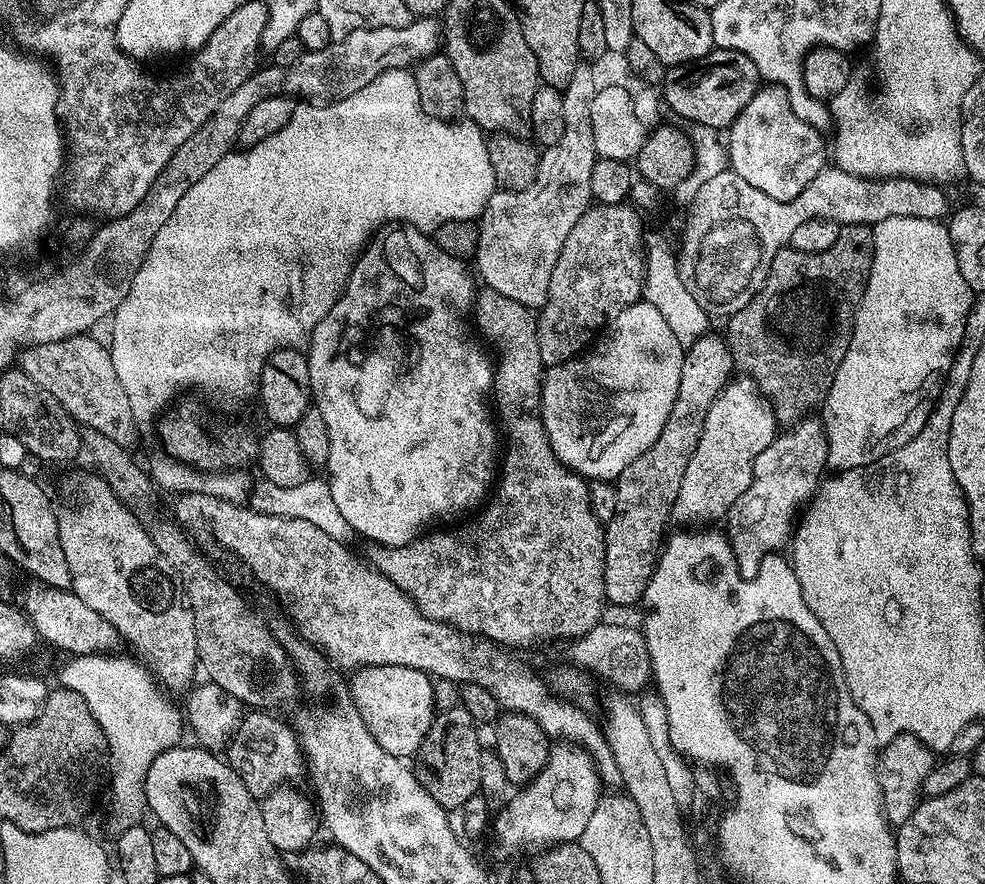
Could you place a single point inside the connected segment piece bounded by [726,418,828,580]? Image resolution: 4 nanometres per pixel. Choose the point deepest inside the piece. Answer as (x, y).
(786, 473)

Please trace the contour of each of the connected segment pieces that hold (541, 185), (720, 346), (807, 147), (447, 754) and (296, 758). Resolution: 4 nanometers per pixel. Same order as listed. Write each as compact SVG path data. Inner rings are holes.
M581 62L568 85L562 89L562 111L566 130L553 148L543 149L534 182L526 190L498 190L486 202L478 217L480 233L474 268L491 291L533 310L543 308L550 290L554 262L562 254L562 242L574 230L578 218L593 203L590 194L590 170L598 159L594 134L590 130L590 105L596 88L592 65Z
M705 334L687 345L682 378L678 378L678 398L674 398L674 410L670 410L662 434L658 434L654 446L650 446L646 454L634 458L614 481L614 514L603 525L604 598L609 605L628 608L641 603L662 541L669 531L668 520L673 519L672 507L678 498L682 477L686 475L686 466L690 466L694 446L698 446L698 438L702 438L706 414L710 414L714 398L733 379L734 365L728 341L723 335L712 335Z
M762 86L746 102L746 110L738 114L738 118L726 130L726 160L731 171L738 174L738 178L746 178L754 190L762 190L762 194L770 194L775 200L793 200L818 178L818 174L826 166L824 160L824 138L822 134L814 130L798 114L794 114L794 106L790 106L788 91L779 86Z
M463 706L454 710L439 710L414 760L418 782L444 808L460 810L470 797L480 790L478 758L482 751L476 719Z
M252 710L247 714L241 715L239 724L236 725L236 731L226 745L228 763L236 771L238 778L242 778L246 790L250 790L250 794L257 798L269 796L281 786L287 785L284 784L287 780L292 780L299 774L300 764L302 768L302 749L297 733L295 731L292 733L276 716L279 715L263 710Z

